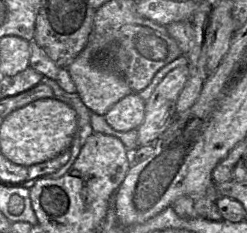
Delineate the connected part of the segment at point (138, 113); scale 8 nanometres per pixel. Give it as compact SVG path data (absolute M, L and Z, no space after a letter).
M132 92L114 104L104 117L116 131L137 129L145 118L145 104L138 93Z

